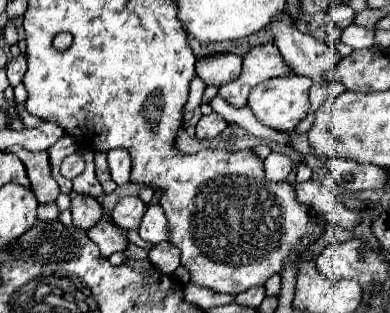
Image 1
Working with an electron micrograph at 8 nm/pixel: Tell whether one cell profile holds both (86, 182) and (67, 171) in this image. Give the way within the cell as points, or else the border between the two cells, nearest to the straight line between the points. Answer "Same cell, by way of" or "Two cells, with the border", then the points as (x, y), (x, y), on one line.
Two cells, with the border (72, 181), (85, 170), (84, 157), (77, 151)

